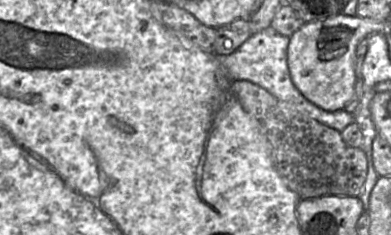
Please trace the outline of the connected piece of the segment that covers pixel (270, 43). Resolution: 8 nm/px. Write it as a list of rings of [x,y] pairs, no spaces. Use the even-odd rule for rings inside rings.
[[[269,26],[260,32],[252,34],[233,53],[218,57],[223,68],[232,80],[251,81],[278,99],[292,104],[310,118],[339,132],[343,131],[349,124],[354,122],[354,117],[351,113],[346,112],[344,109],[330,112],[319,108],[306,99],[292,82],[288,68],[289,41],[288,36],[280,34],[272,26]]]

